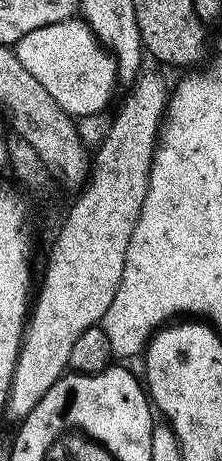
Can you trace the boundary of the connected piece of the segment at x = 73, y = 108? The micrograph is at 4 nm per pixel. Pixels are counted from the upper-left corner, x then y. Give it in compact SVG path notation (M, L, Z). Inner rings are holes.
M81 20L48 24L44 28L36 28L36 32L28 32L28 36L24 36L16 44L16 53L20 64L24 64L24 68L28 68L28 72L32 72L32 76L36 76L36 80L40 80L44 88L48 88L48 96L52 96L52 100L56 100L60 108L64 108L67 114L78 120L89 114L100 113L114 94L114 82L119 81L118 66L114 63L113 54Z

